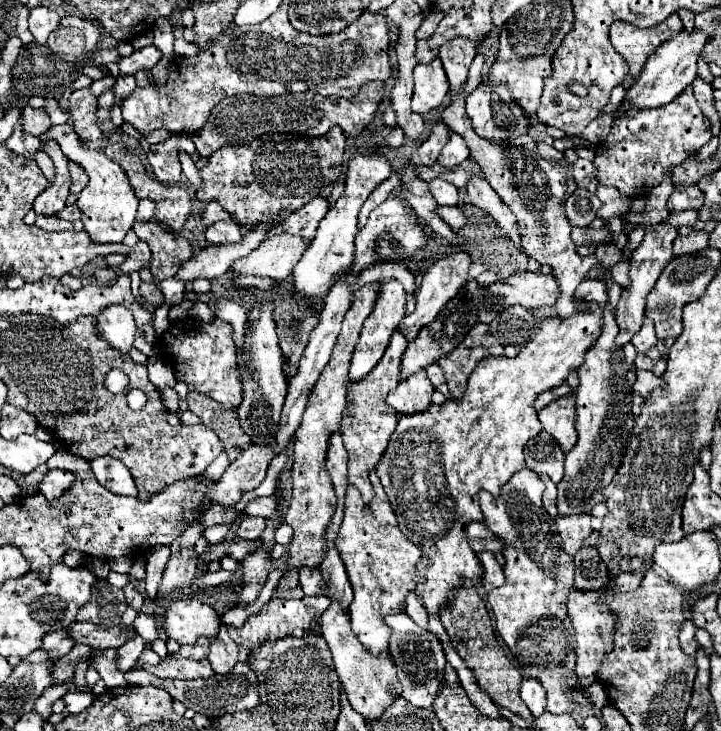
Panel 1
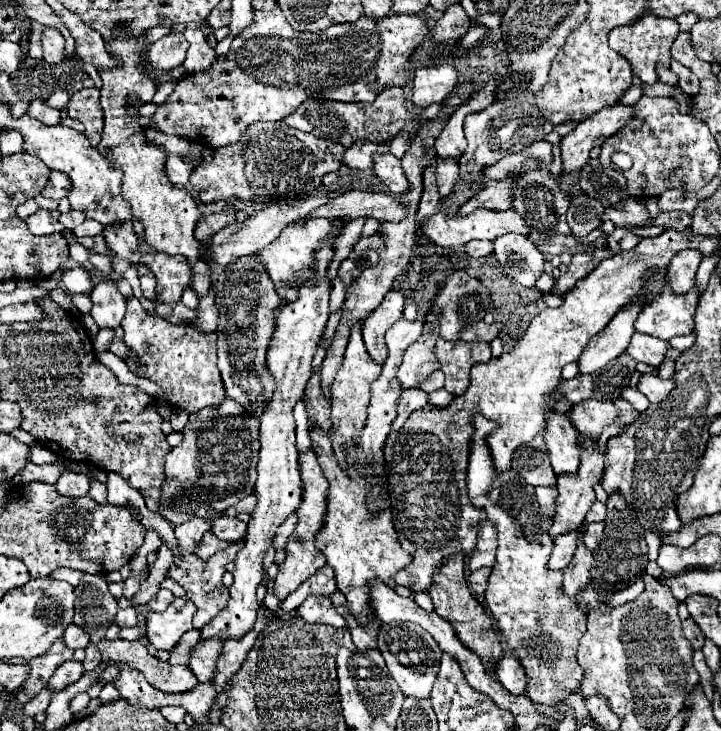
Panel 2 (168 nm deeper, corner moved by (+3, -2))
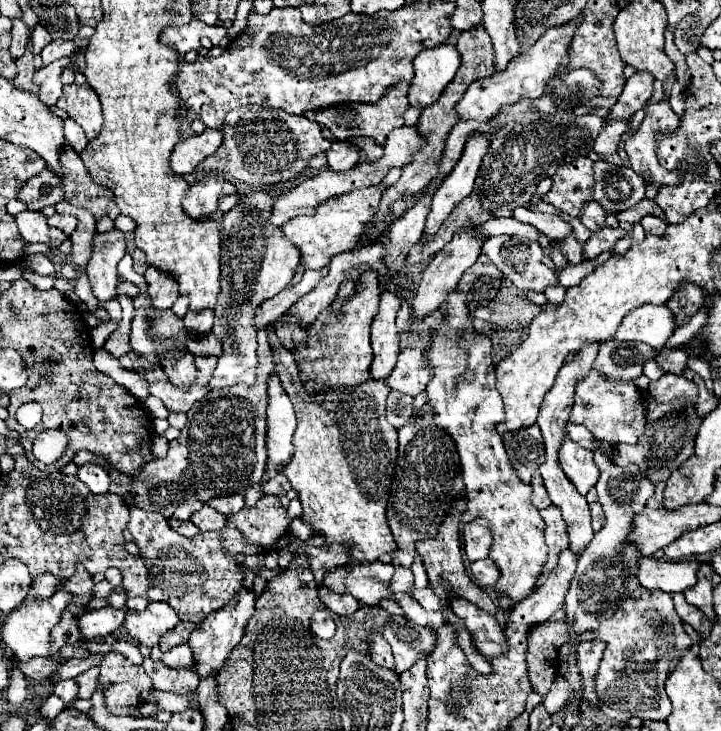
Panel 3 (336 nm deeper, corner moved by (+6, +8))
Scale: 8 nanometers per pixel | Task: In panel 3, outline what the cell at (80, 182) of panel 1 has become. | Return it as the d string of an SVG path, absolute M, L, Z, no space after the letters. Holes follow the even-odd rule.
M43 170L41 174L27 180L27 184L19 192L19 200L23 200L31 210L41 210L49 204L55 204L63 198L61 178L51 170Z

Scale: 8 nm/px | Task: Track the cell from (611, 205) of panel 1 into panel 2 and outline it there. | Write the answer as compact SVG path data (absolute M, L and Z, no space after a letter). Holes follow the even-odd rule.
M632 198L632 202L628 202L628 206L624 206L622 210L608 208L606 214L604 214L604 220L614 222L616 226L632 228L632 226L644 226L650 220L650 214L640 200Z

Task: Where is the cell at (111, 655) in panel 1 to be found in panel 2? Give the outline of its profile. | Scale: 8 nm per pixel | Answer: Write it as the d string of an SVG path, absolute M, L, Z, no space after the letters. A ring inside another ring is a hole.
M68 660L56 668L56 672L52 674L52 678L48 682L48 688L52 688L54 692L60 692L68 684L76 682L80 676L82 676L82 664L76 660Z

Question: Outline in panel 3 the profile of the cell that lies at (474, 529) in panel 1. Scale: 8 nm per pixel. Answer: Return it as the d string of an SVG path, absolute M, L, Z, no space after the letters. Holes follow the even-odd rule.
M475 518L473 522L467 522L463 526L463 548L471 562L485 558L491 546L493 546L493 536L489 532L489 520Z

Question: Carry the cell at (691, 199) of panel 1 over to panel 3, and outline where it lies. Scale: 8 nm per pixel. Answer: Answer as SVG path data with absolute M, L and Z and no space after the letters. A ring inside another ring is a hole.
M645 216L643 220L641 220L641 226L645 228L645 232L651 232L651 234L661 234L661 232L665 232L665 228L669 226L663 218L659 218L659 216Z

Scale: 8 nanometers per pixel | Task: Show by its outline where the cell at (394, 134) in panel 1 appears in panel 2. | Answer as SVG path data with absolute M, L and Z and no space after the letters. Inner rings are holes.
M360 140L354 146L346 148L342 160L348 168L366 170L366 168L372 168L372 154L374 152L388 152L388 144L374 144L368 140Z

